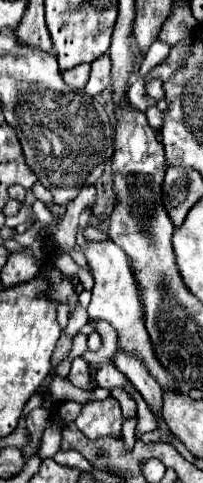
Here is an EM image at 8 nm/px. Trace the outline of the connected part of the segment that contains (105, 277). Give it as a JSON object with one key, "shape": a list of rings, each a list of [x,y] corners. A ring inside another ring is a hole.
{"shape":[[[105,240],[105,242],[87,242],[85,258],[87,258],[89,268],[93,272],[93,278],[95,278],[91,304],[87,308],[89,320],[109,322],[117,330],[119,348],[123,352],[139,358],[145,364],[147,372],[159,382],[159,386],[163,390],[181,392],[179,386],[175,384],[175,380],[171,378],[171,374],[167,374],[167,370],[163,370],[163,366],[159,366],[159,360],[155,358],[155,352],[151,350],[151,340],[149,340],[149,334],[145,330],[145,322],[143,322],[143,304],[139,300],[137,282],[133,278],[133,270],[129,266],[127,254],[123,254],[123,250],[119,246],[115,246],[111,240]]]}

